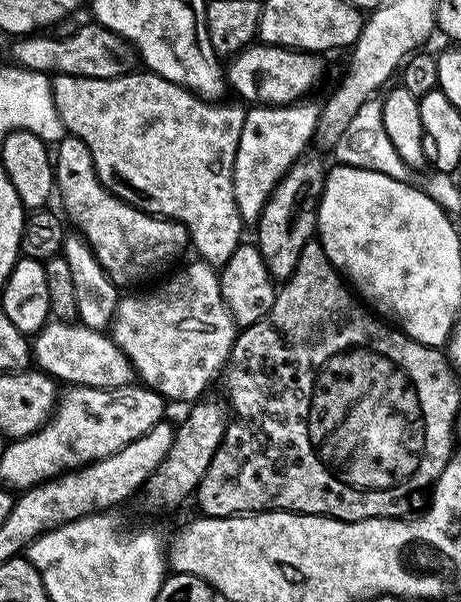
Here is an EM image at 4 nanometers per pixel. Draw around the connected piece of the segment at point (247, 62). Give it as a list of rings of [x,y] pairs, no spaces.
[[[255,42],[229,57],[224,75],[232,92],[243,96],[238,97],[243,101],[257,101],[259,105],[293,104],[310,94],[310,91],[321,82],[322,60],[321,55],[313,52],[297,52],[294,48]]]

